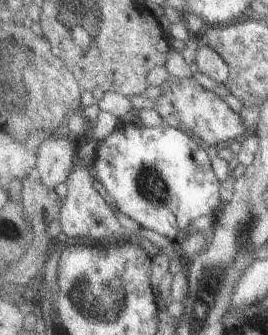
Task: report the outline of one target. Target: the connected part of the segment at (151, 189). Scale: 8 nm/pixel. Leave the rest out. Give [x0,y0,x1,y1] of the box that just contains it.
[92,122,222,241]

